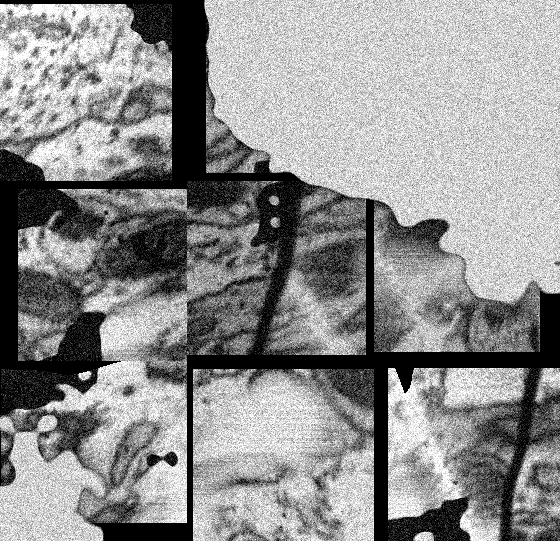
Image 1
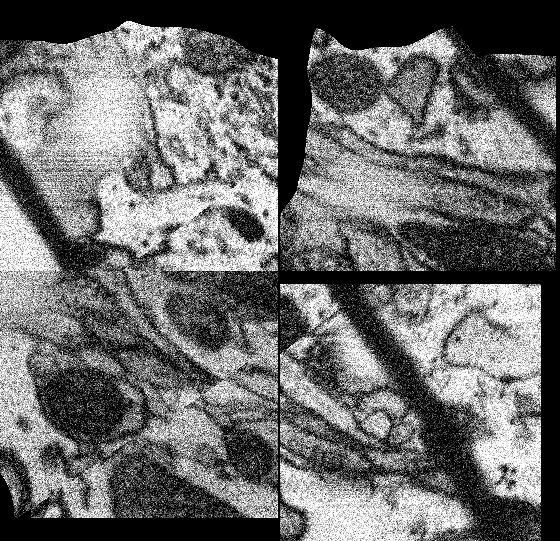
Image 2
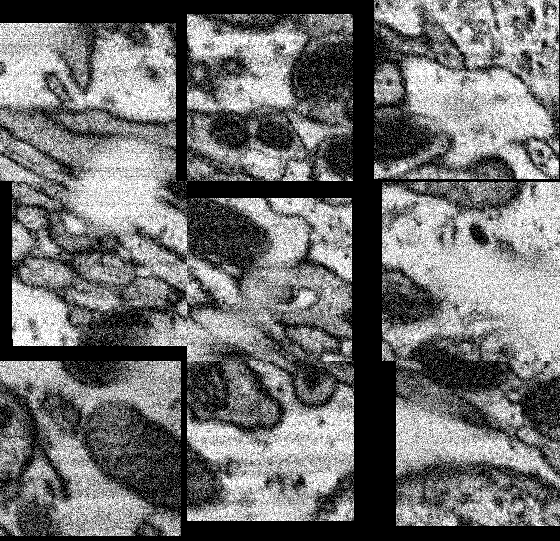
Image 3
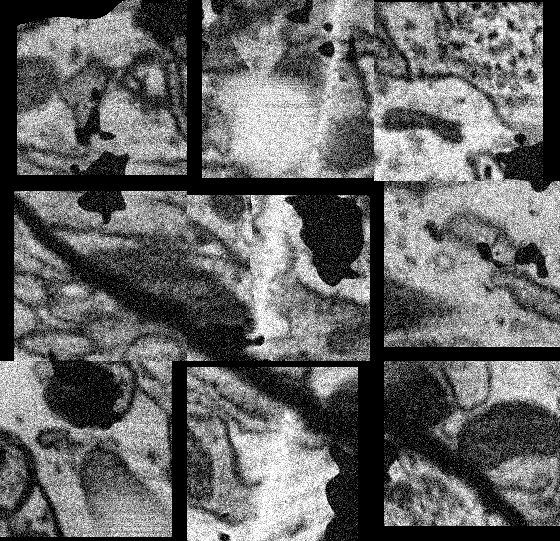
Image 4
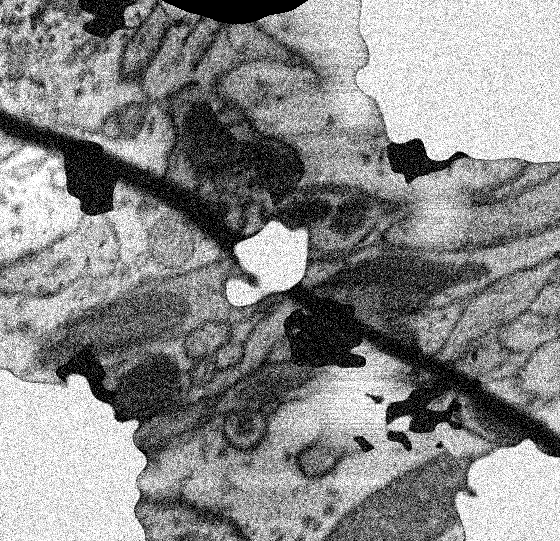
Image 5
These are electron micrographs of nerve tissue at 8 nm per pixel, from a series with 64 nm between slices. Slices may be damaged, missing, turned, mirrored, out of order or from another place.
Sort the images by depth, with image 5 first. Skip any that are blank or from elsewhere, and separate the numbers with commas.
5, 2, 4, 3, 1

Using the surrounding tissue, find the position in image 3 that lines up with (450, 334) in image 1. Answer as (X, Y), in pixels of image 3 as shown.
(51, 434)

